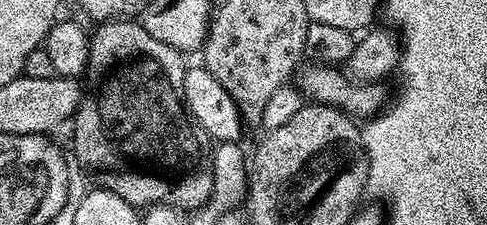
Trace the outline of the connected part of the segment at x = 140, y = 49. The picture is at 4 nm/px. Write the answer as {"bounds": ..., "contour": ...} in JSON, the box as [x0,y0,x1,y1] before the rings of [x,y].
{"bounds":[73,16,215,208],"contour":[[[120,16],[110,20],[103,20],[98,23],[99,26],[94,31],[90,31],[89,37],[89,58],[85,69],[86,77],[95,78],[98,74],[107,74],[100,84],[99,90],[95,86],[88,85],[84,96],[79,104],[79,109],[73,117],[75,124],[75,154],[88,166],[91,170],[96,170],[99,174],[107,174],[106,185],[115,191],[115,194],[121,196],[127,203],[136,208],[145,208],[149,205],[162,204],[164,206],[173,206],[176,208],[184,208],[183,206],[191,206],[190,208],[198,208],[208,201],[209,191],[213,186],[215,177],[211,172],[211,156],[213,153],[213,139],[207,135],[205,128],[201,128],[191,116],[191,111],[187,109],[187,101],[183,99],[185,96],[185,88],[183,81],[185,80],[185,72],[188,63],[183,62],[184,55],[173,49],[169,44],[165,44],[161,40],[153,40],[153,36],[149,36],[149,32],[145,32],[142,21],[128,20],[126,17]]]}

